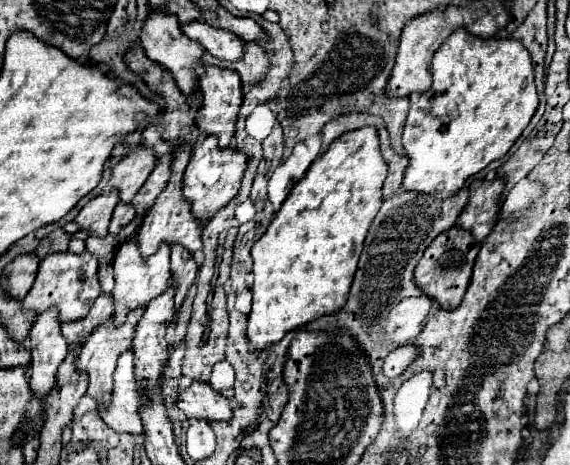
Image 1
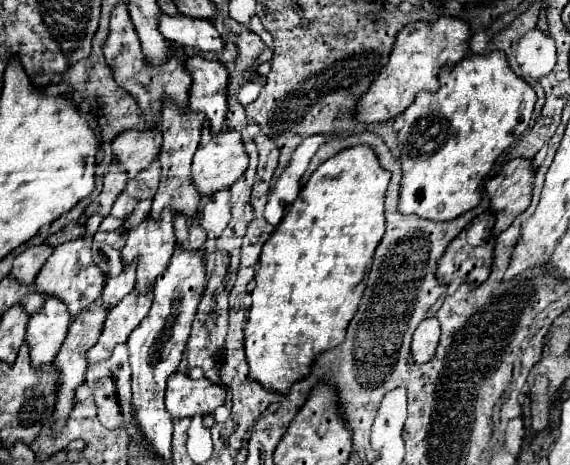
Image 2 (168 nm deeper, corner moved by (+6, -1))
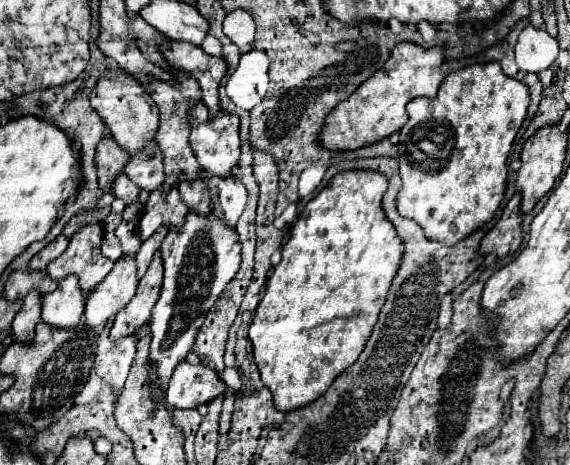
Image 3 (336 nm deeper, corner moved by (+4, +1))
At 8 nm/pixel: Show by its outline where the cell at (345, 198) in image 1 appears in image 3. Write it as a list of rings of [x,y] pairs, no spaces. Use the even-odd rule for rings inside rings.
[[[350,170],[336,174],[330,184],[306,204],[292,226],[288,242],[282,246],[282,262],[268,278],[250,326],[254,362],[260,370],[262,384],[272,392],[274,406],[278,406],[280,412],[302,408],[322,396],[336,376],[358,360],[378,322],[378,314],[404,254],[402,240],[380,206],[386,186],[386,176],[378,172]]]

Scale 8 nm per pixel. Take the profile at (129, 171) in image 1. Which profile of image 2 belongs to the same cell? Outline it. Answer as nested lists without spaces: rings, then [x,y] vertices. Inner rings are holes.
[[[134,128],[126,130],[112,140],[114,156],[118,158],[118,164],[124,166],[128,178],[134,178],[144,170],[148,164],[158,160],[162,146],[162,134],[160,128]]]

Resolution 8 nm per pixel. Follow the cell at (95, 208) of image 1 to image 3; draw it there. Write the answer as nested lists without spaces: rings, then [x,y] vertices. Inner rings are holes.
[[[106,134],[104,140],[98,144],[94,160],[96,160],[96,170],[98,170],[98,182],[104,192],[110,190],[114,176],[124,170],[128,158],[130,156],[118,146],[118,142],[110,134]]]

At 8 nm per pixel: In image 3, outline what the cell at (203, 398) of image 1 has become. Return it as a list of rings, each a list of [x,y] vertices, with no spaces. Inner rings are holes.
[[[182,360],[170,376],[166,400],[172,408],[198,408],[200,404],[224,394],[224,390],[226,384],[222,384],[214,368]]]

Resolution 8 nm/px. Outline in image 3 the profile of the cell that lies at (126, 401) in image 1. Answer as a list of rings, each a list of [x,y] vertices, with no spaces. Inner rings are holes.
[[[110,316],[110,324],[106,326],[106,332],[102,332],[102,336],[98,338],[94,370],[114,390],[120,390],[136,354],[136,340],[132,336],[122,340],[110,340],[108,332],[112,324],[114,324],[114,316]]]

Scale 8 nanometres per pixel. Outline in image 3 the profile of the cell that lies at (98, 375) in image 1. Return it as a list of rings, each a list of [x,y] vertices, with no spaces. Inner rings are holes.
[[[158,250],[150,262],[150,268],[140,280],[136,296],[130,300],[126,308],[122,308],[122,312],[118,312],[110,338],[116,340],[116,338],[132,336],[136,328],[148,324],[152,316],[152,308],[160,296],[160,288],[162,288],[162,256]]]

